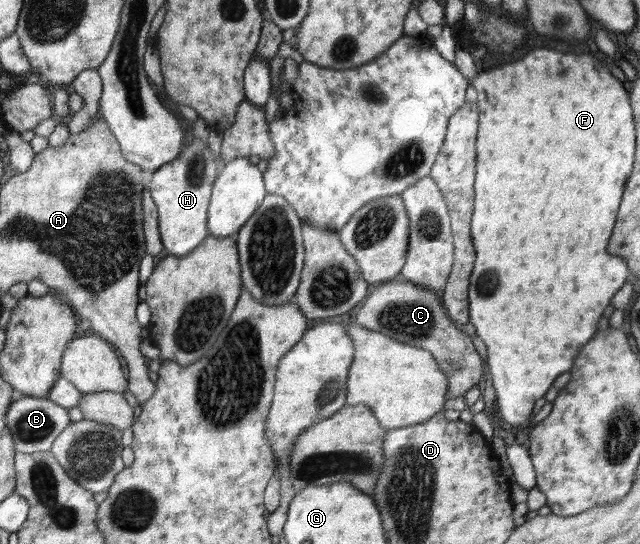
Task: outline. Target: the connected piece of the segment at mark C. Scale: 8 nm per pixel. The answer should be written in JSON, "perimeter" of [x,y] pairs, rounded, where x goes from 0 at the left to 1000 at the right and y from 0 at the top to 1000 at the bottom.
{"perimeter":[[[620,511],[583,524],[563,563],[552,574],[556,596],[592,608],[625,631],[658,638],[670,645],[697,691],[700,719],[697,733],[722,730],[744,706],[755,700],[755,664],[744,647],[738,623],[697,577],[680,535],[666,533],[645,520]]]}

